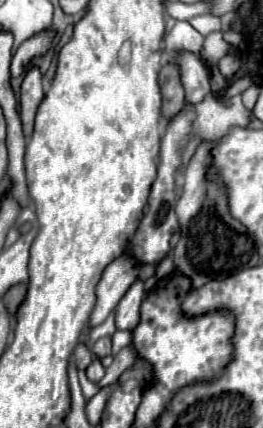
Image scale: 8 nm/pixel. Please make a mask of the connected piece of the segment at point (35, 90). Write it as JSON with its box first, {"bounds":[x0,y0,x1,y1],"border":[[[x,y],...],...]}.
{"bounds":[20,67,44,139],"border":[[[34,67],[26,73],[22,89],[20,89],[20,117],[24,123],[24,135],[30,139],[32,129],[34,129],[34,117],[38,111],[38,105],[44,99],[44,89],[42,89],[42,75]]]}

